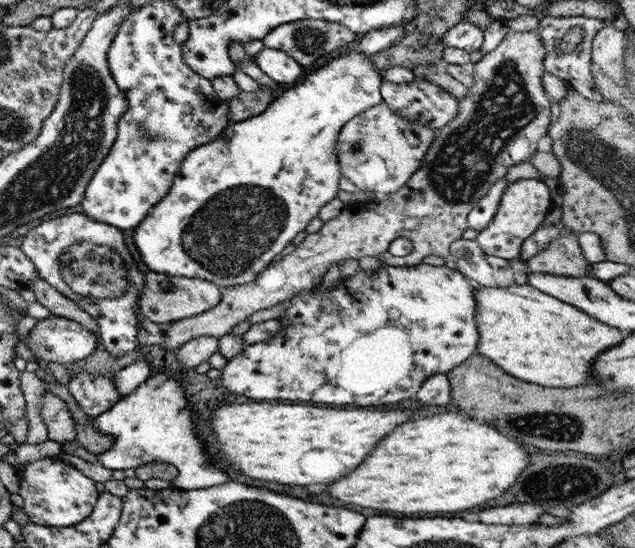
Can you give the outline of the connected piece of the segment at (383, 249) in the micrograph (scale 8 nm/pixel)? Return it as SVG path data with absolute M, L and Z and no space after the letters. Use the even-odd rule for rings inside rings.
M535 29L524 32L507 30L493 51L482 55L479 61L468 66L474 77L474 82L468 87L468 95L458 100L456 116L435 132L419 169L397 191L379 196L372 201L345 205L336 217L322 222L320 231L307 234L292 252L267 265L255 281L247 285L223 288L219 303L215 304L215 307L162 326L165 330L165 341L160 344L161 347L165 350L177 350L183 343L199 336L218 339L246 320L248 315L284 302L299 292L311 290L321 283L331 263L339 263L340 260L343 263L345 259L367 256L375 257L382 263L401 267L417 265L426 255L449 257L449 246L468 228L466 217L474 204L487 193L492 183L504 177L508 167L527 161L535 151L537 141L546 135L550 101L544 94L541 81L545 54L545 48ZM397 238L405 238L411 245L410 251L404 256L392 256L388 252L389 244Z

